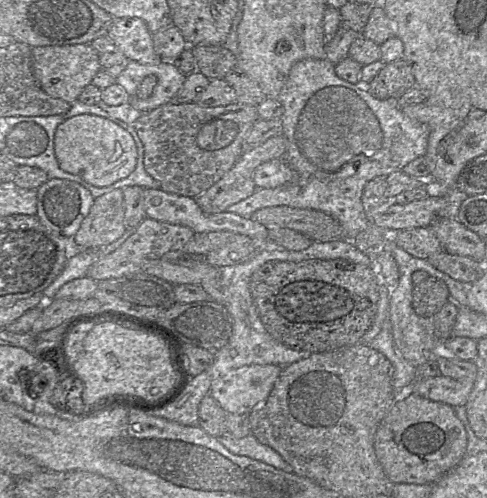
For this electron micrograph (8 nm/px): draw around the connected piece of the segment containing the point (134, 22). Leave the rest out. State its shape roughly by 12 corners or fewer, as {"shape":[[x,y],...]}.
{"shape":[[114,19],[106,35],[130,61],[162,61],[141,19]]}

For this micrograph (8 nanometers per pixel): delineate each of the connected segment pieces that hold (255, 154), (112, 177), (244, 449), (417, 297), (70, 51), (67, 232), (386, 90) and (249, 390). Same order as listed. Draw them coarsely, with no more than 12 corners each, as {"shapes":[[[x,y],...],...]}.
{"shapes":[[[273,136],[243,152],[212,187],[194,197],[209,214],[250,197],[254,172],[284,159],[287,139]],[[81,114],[55,133],[60,167],[97,187],[136,168],[132,135]],[[253,435],[242,439],[218,438],[231,453],[293,472],[272,448]],[[428,277],[414,286],[412,307],[433,318],[449,300],[448,287]],[[91,45],[31,47],[50,96],[74,103],[101,70]],[[50,178],[36,192],[47,230],[75,236],[95,199],[81,183]],[[402,58],[364,85],[376,99],[398,99],[415,86]],[[247,365],[215,380],[210,395],[228,414],[249,415],[281,367]]]}

